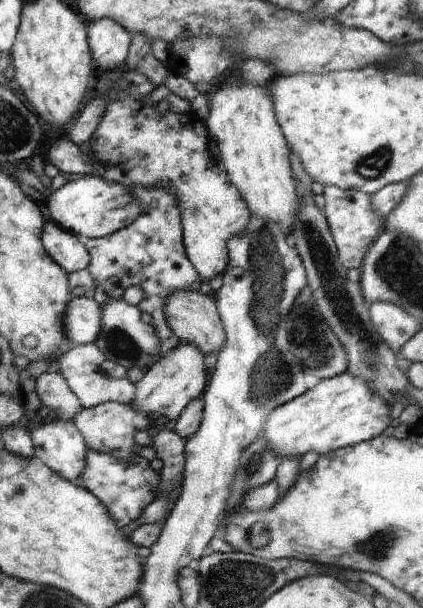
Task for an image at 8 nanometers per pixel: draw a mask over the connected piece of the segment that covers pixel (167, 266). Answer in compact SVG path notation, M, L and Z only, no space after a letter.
M62 139L60 146L52 146L52 148L48 152L47 160L60 173L88 175L94 170L97 176L124 184L136 196L134 200L140 206L140 214L134 222L130 222L126 228L121 228L110 236L83 240L90 253L90 264L87 269L95 284L102 286L108 297L123 298L124 290L130 286L142 288L144 300L140 302L138 308L141 312L148 312L152 316L151 325L160 341L160 355L166 354L180 344L180 340L176 338L166 322L163 311L166 298L180 289L199 291L200 284L203 282L194 265L186 260L185 246L184 244L182 246L183 228L179 204L176 204L177 198L164 192L164 189L132 184L119 166L102 166L92 159L86 160L80 152L80 147L70 139Z

